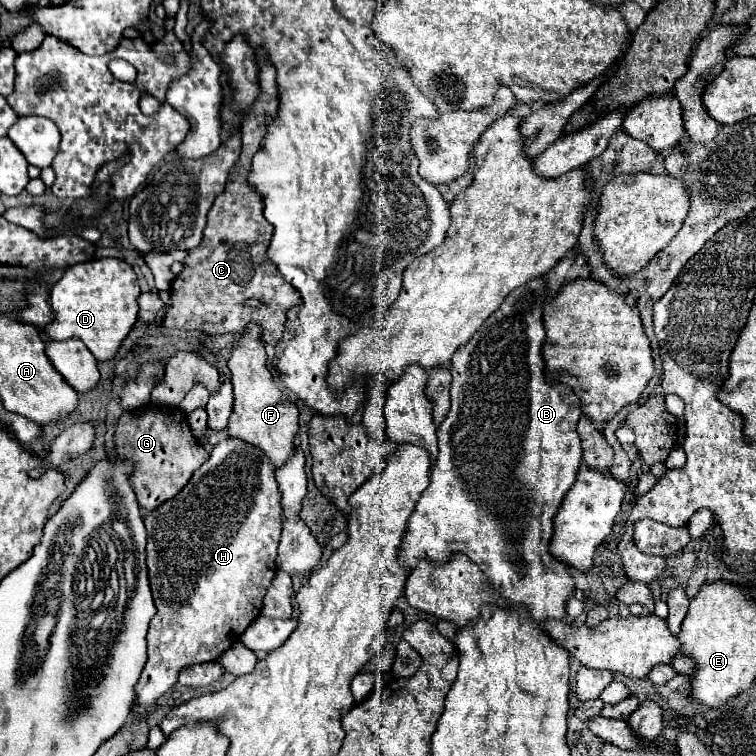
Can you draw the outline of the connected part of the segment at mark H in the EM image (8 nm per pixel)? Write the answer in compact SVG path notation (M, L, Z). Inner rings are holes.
M229 437L213 447L209 459L173 499L149 511L143 521L147 527L147 569L157 613L149 623L149 659L137 683L137 717L153 709L155 699L171 689L179 669L219 659L225 649L239 641L247 625L259 617L265 591L277 569L275 557L281 535L281 493L273 465L257 447Z

